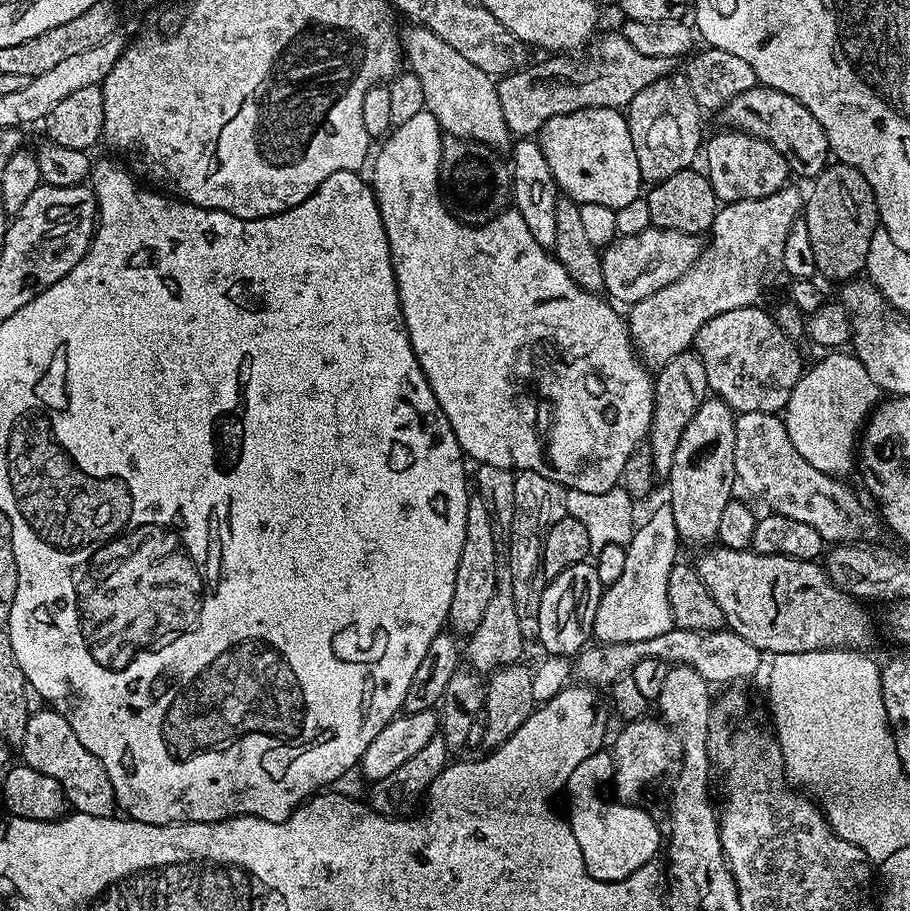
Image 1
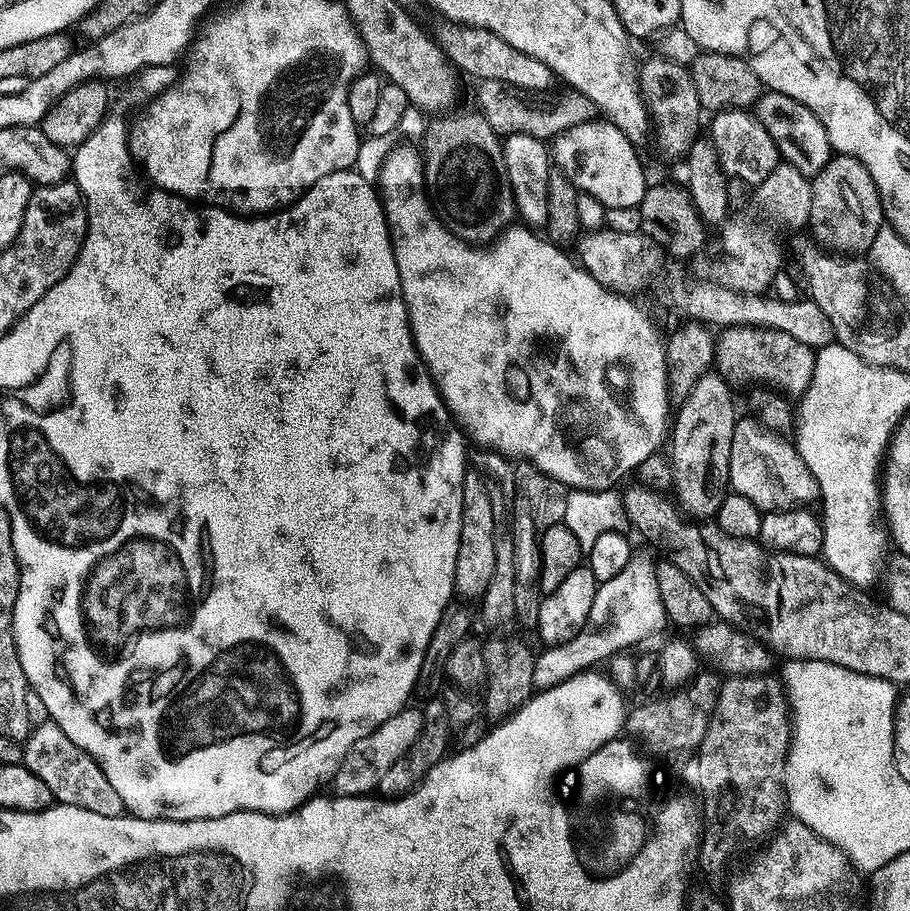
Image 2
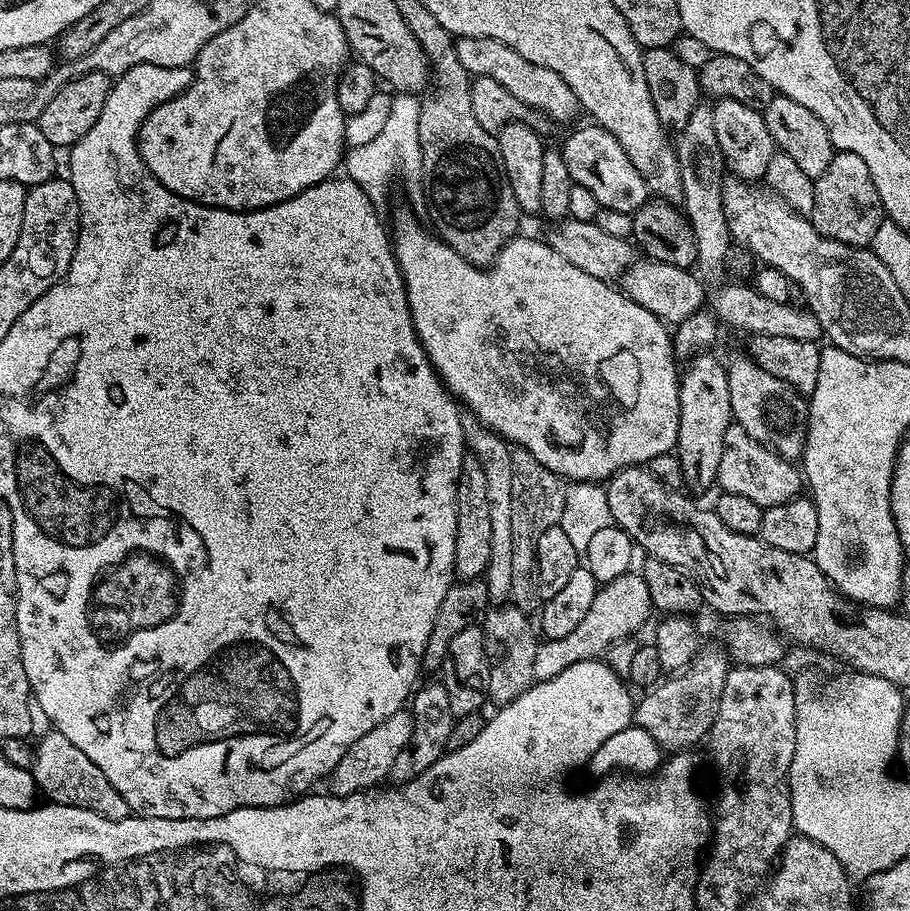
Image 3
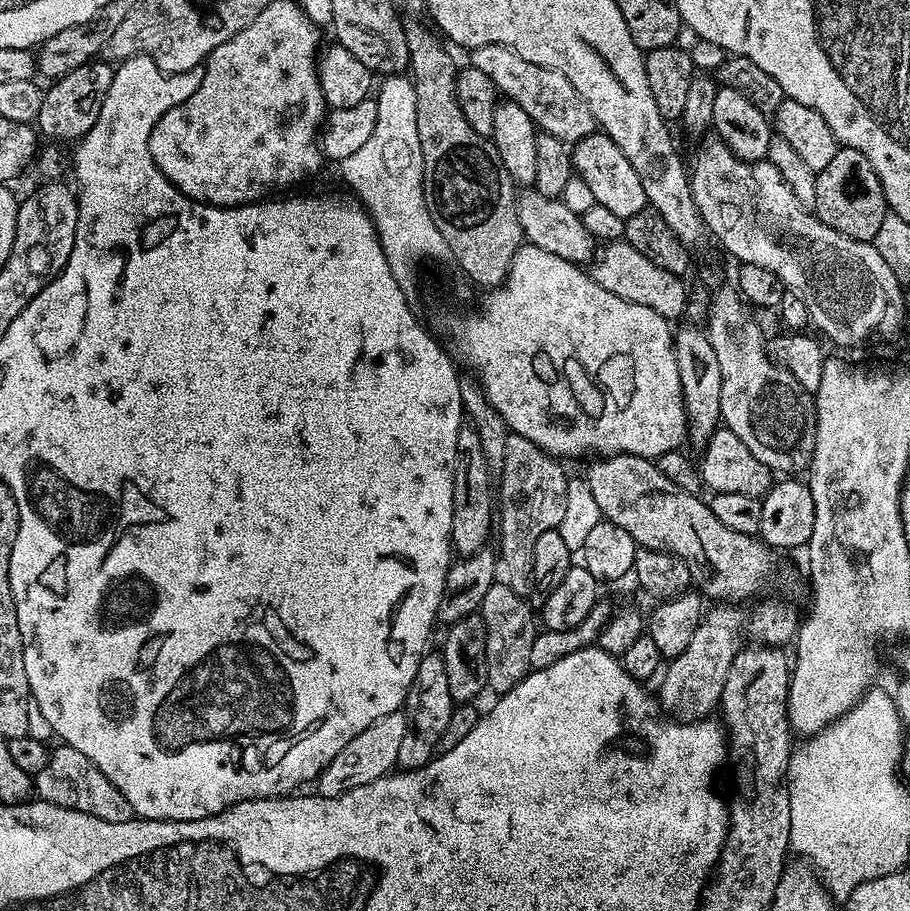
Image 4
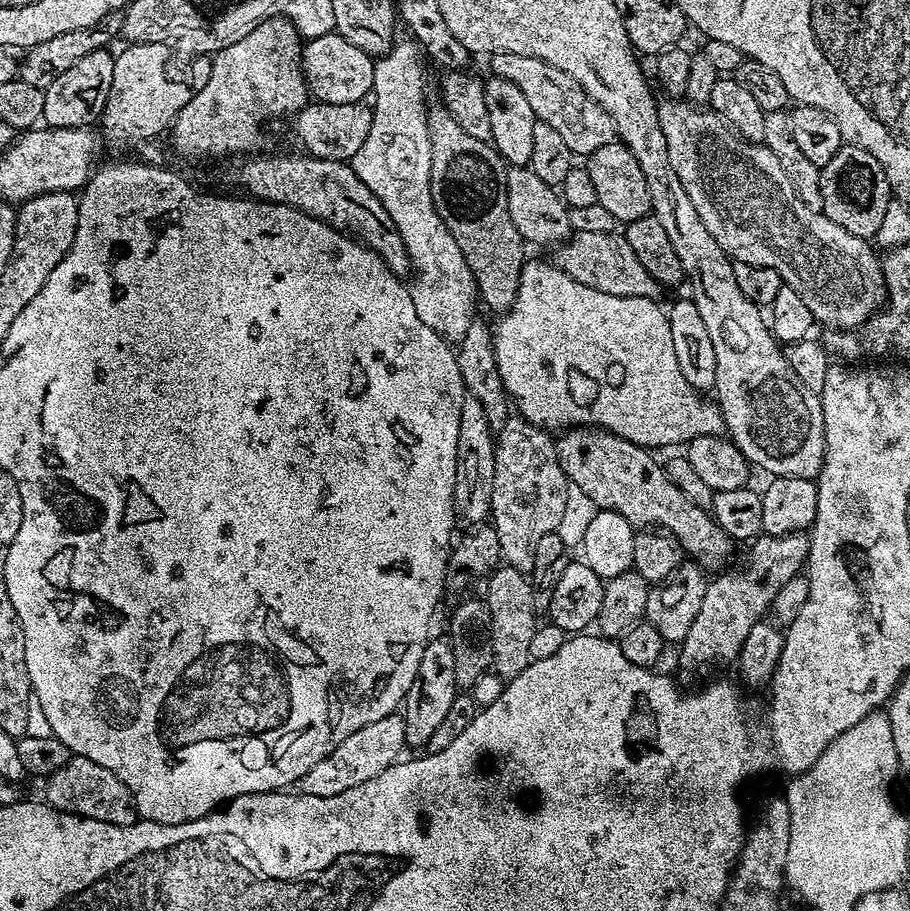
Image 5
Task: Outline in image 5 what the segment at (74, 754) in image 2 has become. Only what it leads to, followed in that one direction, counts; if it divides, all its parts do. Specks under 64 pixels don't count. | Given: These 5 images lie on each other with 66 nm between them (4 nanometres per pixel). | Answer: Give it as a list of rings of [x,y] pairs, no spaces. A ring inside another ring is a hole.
[[[73,755],[71,760],[47,777],[47,803],[57,812],[69,812],[107,824],[135,824],[138,813],[132,802],[132,792],[106,766],[90,762],[90,758]]]

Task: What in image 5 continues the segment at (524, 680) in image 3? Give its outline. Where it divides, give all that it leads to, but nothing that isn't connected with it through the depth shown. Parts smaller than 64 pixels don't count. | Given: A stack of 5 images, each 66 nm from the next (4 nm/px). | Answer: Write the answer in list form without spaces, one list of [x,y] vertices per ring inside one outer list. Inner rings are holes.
[[[500,566],[487,577],[486,603],[490,622],[488,637],[492,643],[491,671],[504,682],[518,678],[522,670],[532,663],[530,642],[538,627],[538,613],[534,607],[534,588],[525,573],[507,566]]]

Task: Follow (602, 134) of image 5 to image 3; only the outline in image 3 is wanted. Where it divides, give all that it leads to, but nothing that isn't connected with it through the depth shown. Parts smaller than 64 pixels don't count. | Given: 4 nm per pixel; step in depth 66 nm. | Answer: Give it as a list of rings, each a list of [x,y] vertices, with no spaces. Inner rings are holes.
[[[462,36],[455,41],[455,46],[458,62],[462,62],[469,77],[494,78],[494,82],[506,86],[506,90],[510,90],[510,94],[514,94],[518,102],[522,102],[527,108],[535,108],[537,112],[547,116],[549,121],[568,120],[578,112],[577,98],[562,77],[554,74],[554,70],[546,66],[538,66],[522,58],[522,54],[506,46],[506,42],[475,40],[469,36]]]

